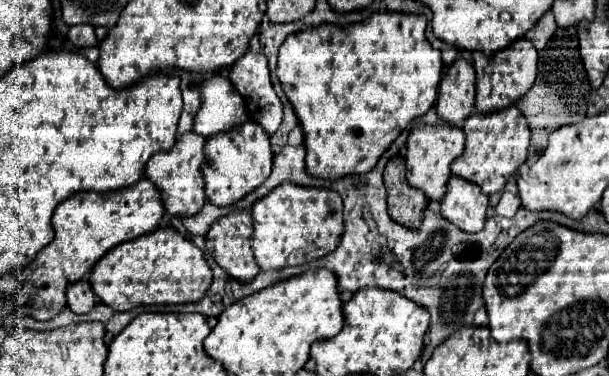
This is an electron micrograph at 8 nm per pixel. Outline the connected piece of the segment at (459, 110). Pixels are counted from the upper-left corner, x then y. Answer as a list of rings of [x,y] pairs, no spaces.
[[[460,56],[446,70],[440,82],[436,102],[438,116],[448,124],[462,126],[462,120],[474,112],[474,96],[476,96],[474,66],[470,60]]]

